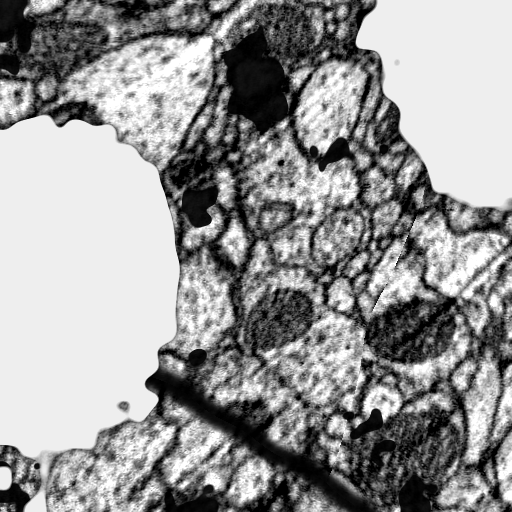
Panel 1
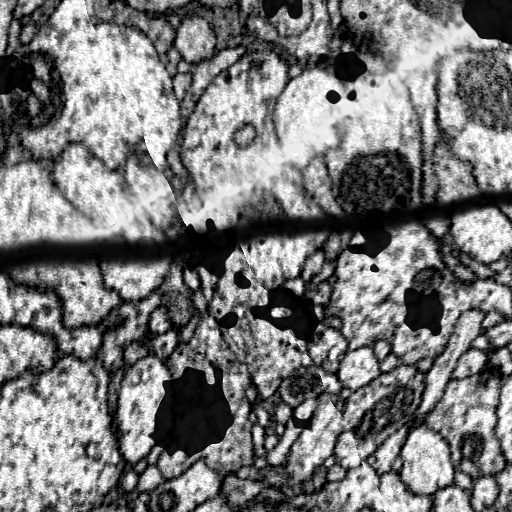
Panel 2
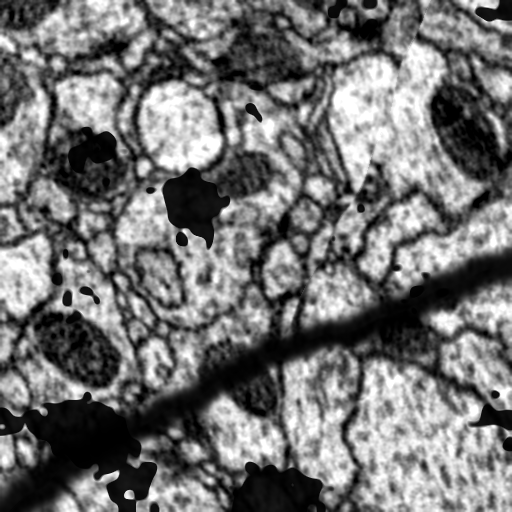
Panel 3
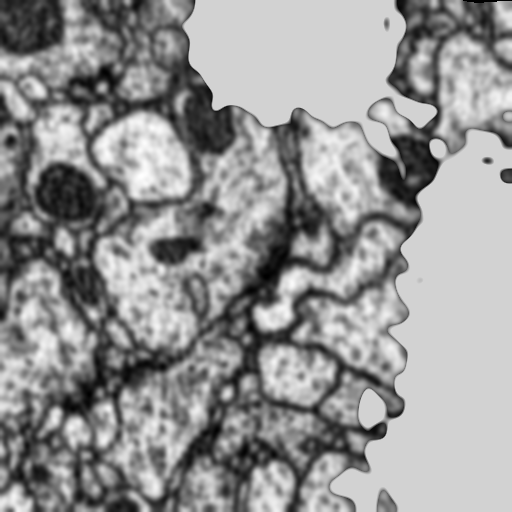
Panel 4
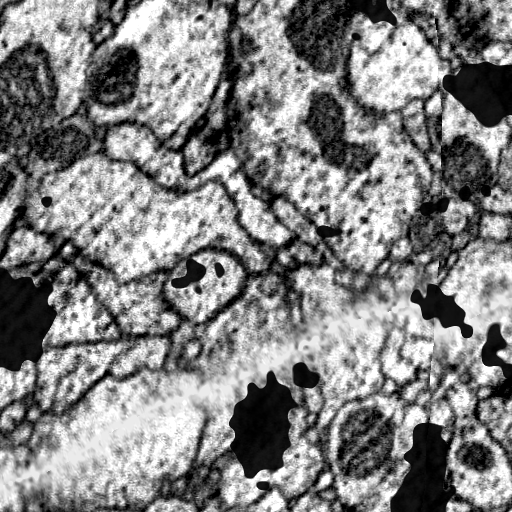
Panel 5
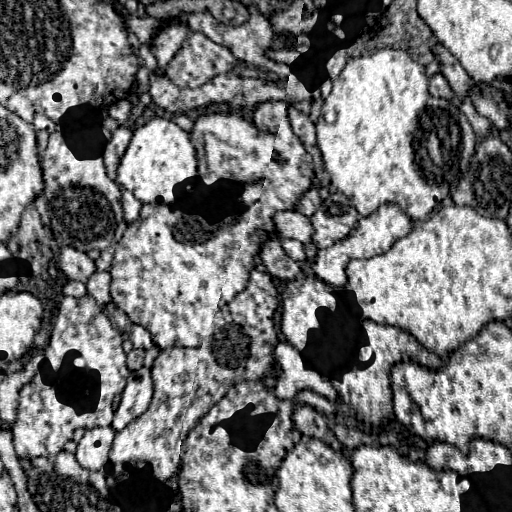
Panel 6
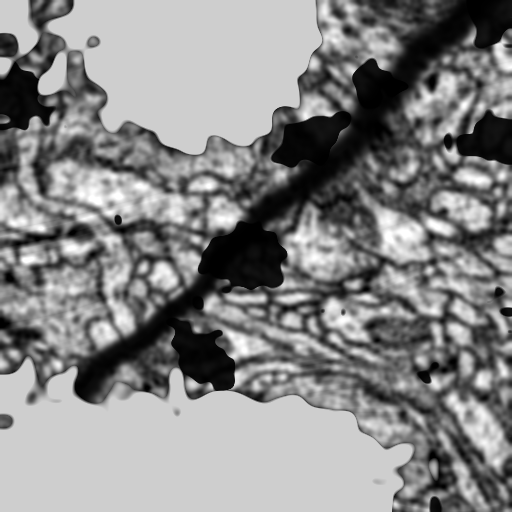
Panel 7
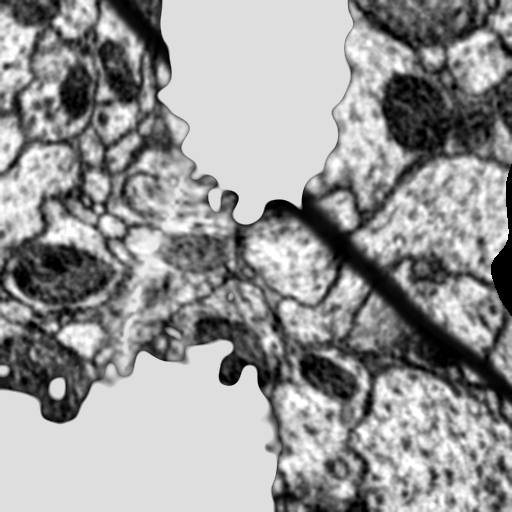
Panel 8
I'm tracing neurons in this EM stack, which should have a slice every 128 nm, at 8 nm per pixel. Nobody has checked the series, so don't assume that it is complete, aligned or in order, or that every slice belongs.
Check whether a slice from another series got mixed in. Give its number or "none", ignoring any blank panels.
7

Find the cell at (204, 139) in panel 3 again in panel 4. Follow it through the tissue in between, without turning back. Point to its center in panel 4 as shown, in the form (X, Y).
(149, 159)

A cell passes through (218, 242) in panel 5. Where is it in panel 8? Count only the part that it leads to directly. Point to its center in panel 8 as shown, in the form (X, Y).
(447, 208)

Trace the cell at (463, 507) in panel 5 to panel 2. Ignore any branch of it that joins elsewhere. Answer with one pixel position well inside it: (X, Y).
(348, 454)

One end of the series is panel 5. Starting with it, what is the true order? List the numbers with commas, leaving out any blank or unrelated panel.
5, 4, 2, 6, 3, 1, 8

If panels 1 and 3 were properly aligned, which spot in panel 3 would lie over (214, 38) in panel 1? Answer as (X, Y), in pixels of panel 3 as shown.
(328, 70)

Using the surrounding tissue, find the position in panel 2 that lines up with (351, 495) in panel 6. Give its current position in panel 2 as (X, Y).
(107, 413)

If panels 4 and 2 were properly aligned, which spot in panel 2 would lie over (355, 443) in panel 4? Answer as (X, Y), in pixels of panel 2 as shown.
(68, 346)

